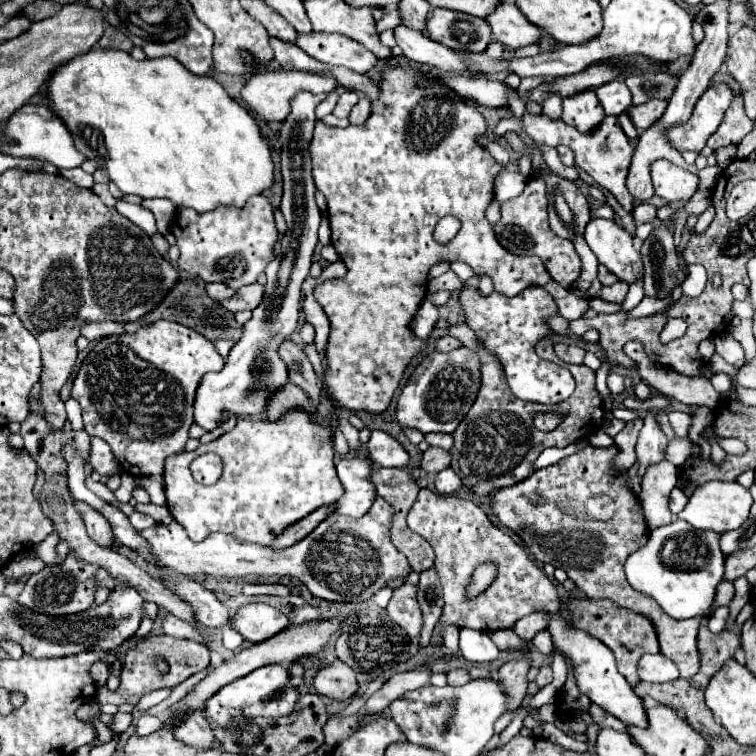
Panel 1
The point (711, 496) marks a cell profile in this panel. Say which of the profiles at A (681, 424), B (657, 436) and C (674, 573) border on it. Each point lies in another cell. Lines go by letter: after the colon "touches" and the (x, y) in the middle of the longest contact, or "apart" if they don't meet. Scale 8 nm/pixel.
A: apart
B: apart
C: touches (700, 529)

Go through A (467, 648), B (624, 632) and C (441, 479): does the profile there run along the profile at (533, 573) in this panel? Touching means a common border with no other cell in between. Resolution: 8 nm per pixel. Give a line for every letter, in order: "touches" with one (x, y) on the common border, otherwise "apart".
A: touches (475, 629)
B: touches (565, 604)
C: touches (442, 494)

